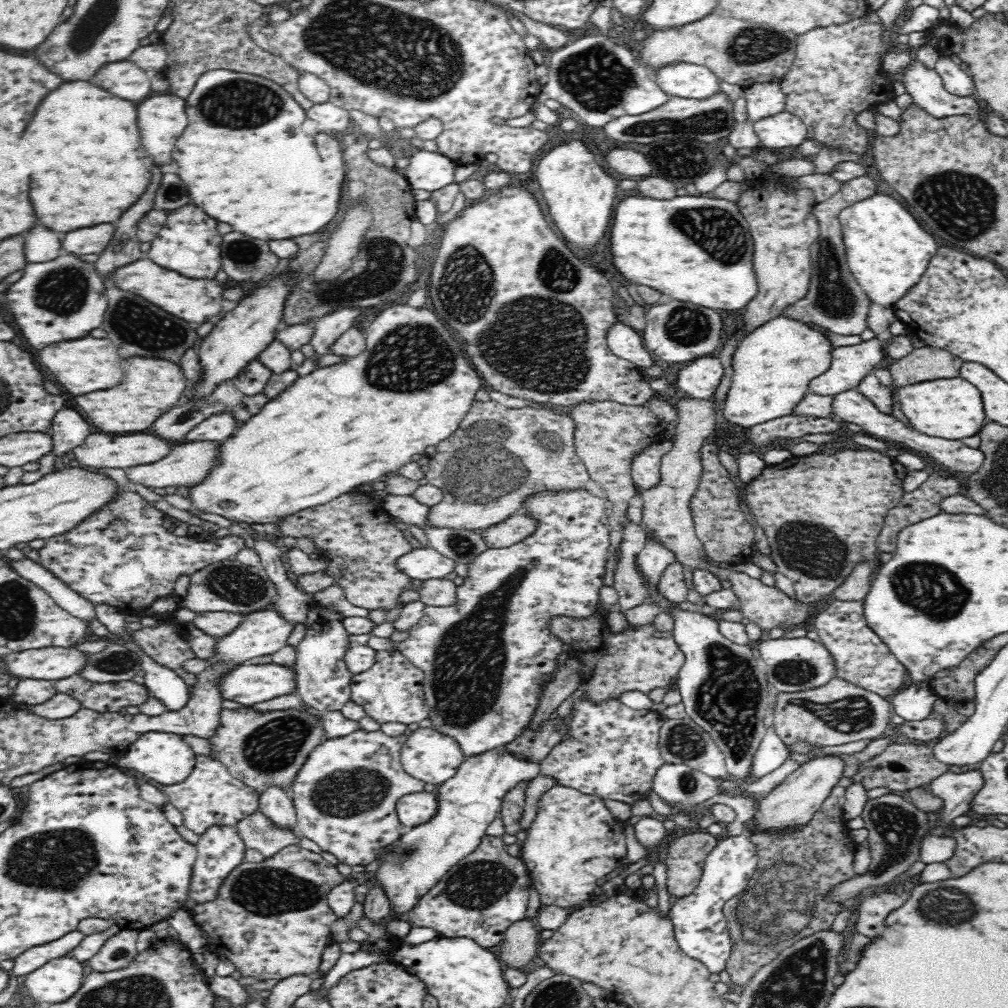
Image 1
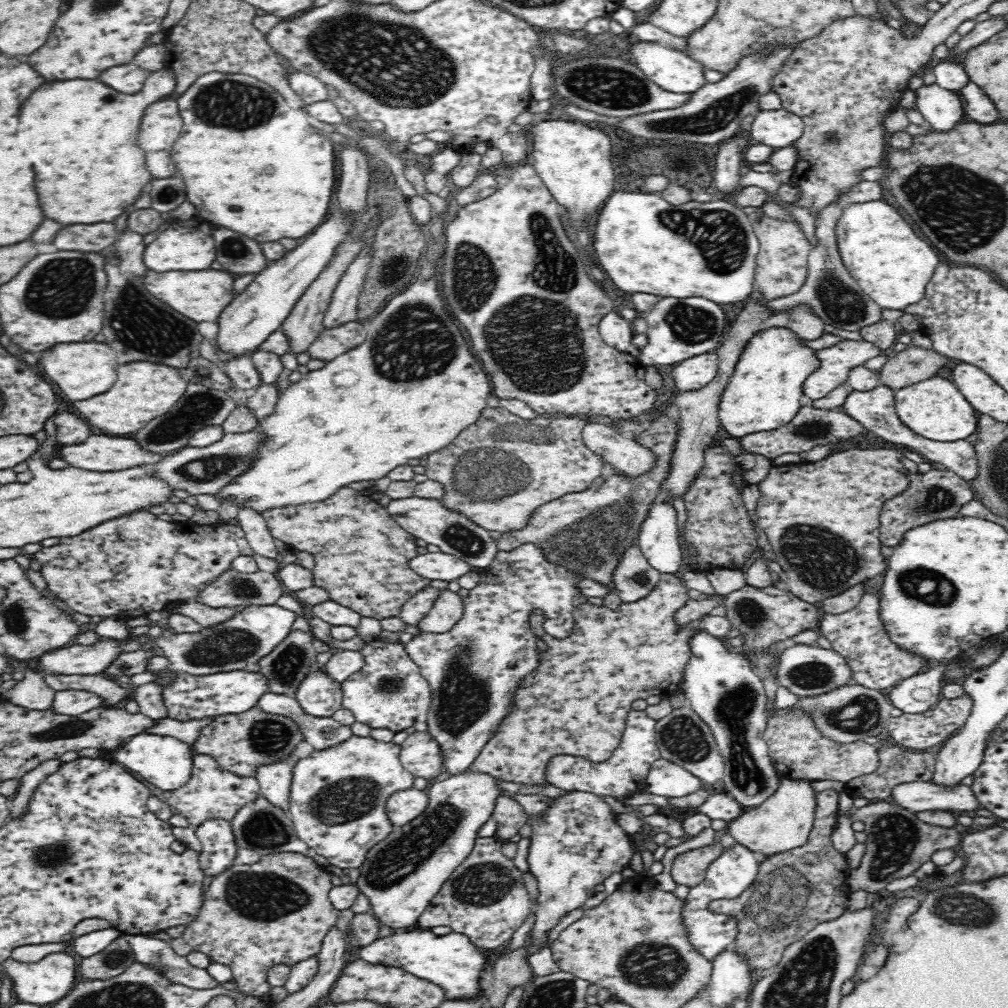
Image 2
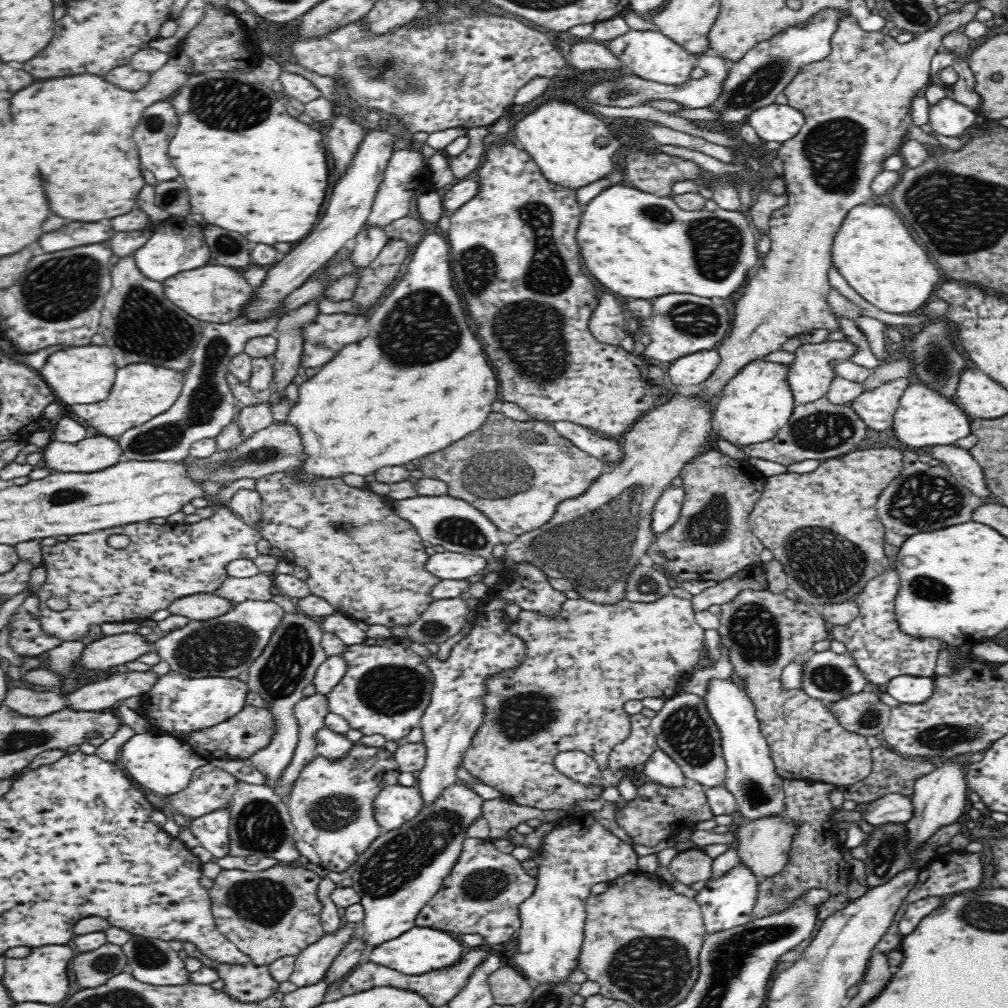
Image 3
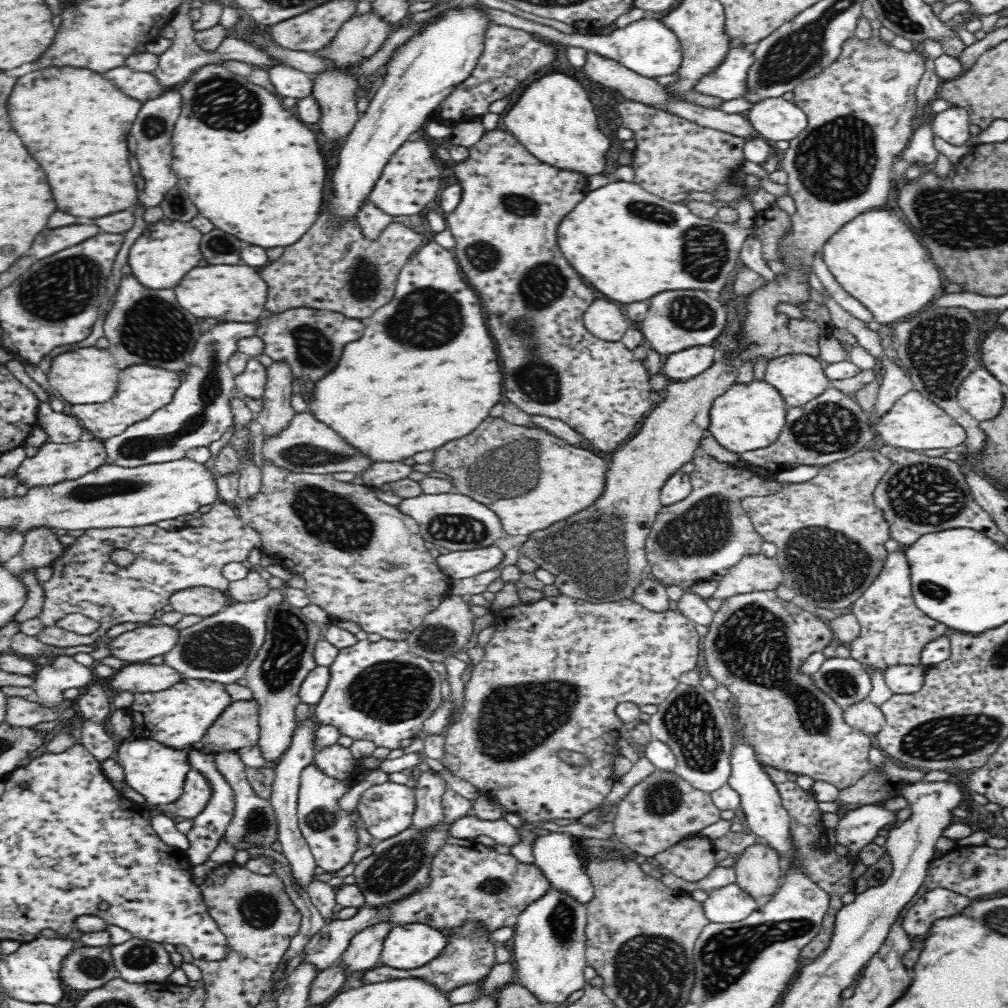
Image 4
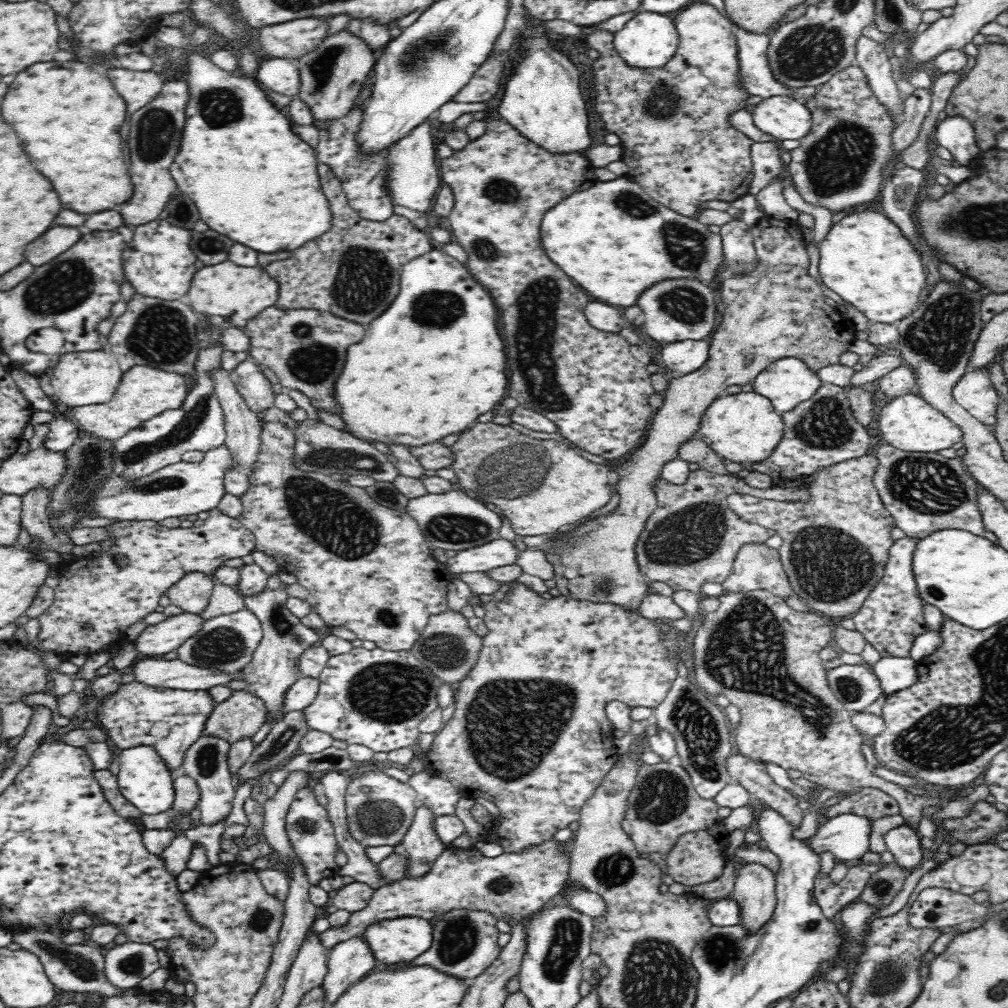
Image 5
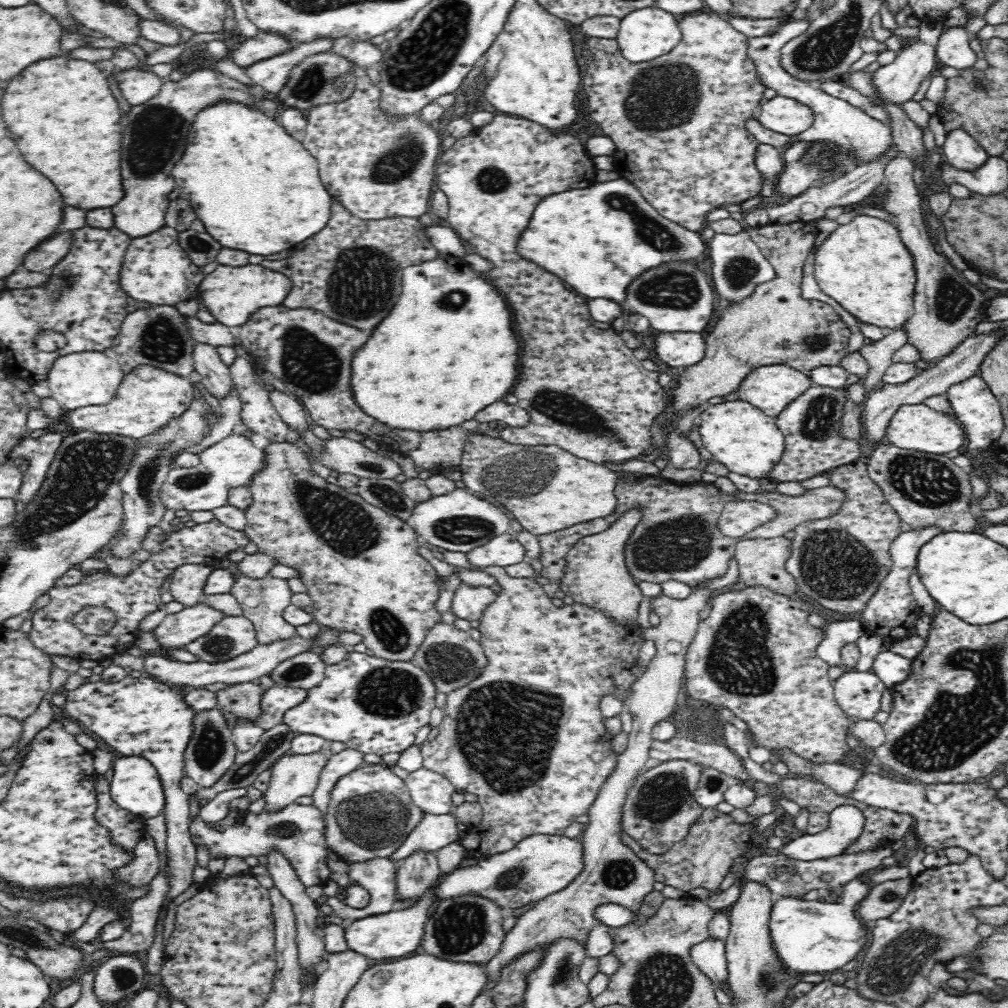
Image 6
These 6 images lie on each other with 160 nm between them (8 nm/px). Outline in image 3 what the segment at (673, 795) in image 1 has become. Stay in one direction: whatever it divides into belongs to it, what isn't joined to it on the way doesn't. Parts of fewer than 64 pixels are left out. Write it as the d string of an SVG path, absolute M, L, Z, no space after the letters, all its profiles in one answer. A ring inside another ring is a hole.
M660 748L652 754L643 768L646 783L658 783L668 789L689 785L680 766Z

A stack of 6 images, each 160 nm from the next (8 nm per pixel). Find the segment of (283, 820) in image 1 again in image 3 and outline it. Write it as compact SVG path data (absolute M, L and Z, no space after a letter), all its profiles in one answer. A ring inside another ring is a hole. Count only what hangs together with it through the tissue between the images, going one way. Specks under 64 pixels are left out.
M302 613L286 614L262 655L248 668L250 691L271 704L269 709L277 720L277 731L268 748L256 752L251 758L254 767L264 775L264 784L274 790L284 770L293 762L294 752L298 748L300 725L293 711L294 704L302 701L304 688L314 681L316 671L328 658L322 647L323 634L318 619Z

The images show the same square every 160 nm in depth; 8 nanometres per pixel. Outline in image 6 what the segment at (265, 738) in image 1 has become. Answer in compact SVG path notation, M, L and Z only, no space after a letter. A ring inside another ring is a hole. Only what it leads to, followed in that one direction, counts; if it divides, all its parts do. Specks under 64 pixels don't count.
M253 682L230 685L230 688L216 692L216 695L217 708L232 729L240 721L255 722L262 714L261 699L264 691Z

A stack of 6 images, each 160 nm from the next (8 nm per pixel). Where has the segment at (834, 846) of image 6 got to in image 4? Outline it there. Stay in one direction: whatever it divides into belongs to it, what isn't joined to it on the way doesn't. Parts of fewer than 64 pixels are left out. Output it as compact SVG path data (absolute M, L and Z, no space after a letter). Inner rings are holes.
M884 803L866 804L854 810L843 810L835 828L836 844L849 848L853 858L866 844L870 844L882 828L897 821L897 812L886 808Z

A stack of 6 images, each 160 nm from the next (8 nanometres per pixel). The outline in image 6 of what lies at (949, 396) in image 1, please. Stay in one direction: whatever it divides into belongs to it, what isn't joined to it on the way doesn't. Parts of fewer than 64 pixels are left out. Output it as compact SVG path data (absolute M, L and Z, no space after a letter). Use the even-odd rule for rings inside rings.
M924 403L899 406L886 426L886 438L898 448L934 454L948 454L952 450L963 450L967 442L965 430L954 417L931 410Z

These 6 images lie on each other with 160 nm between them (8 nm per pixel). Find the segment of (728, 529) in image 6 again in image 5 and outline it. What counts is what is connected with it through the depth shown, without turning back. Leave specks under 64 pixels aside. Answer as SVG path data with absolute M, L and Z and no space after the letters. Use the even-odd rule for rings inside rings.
M871 451L864 456L819 469L816 478L804 485L810 493L808 500L778 501L740 493L727 498L729 508L738 516L770 529L782 538L778 552L793 592L810 610L816 610L824 616L848 618L858 613L862 602L884 576L889 548L893 545L890 532L895 526L872 484L878 465L879 462Z

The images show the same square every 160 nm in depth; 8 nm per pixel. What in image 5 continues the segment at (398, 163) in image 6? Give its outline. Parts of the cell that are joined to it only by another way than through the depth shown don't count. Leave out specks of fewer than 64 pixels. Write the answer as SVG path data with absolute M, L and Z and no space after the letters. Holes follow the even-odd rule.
M358 101L346 116L333 121L316 122L320 132L320 144L316 148L316 156L318 156L318 162L330 167L334 175L342 181L342 188L347 195L349 206L366 220L382 222L394 214L392 200L384 187L389 151L382 150L380 154L374 154L374 156L359 154L355 135L362 122L363 107L364 104Z

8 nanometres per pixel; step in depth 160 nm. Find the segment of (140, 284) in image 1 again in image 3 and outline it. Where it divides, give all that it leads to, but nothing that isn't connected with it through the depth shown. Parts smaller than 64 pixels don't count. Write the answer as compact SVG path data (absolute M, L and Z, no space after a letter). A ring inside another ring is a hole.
M204 266L198 270L188 270L176 274L174 278L162 282L166 298L180 306L190 316L207 323L226 324L233 322L240 314L242 306L254 296L254 287L243 276L226 266Z

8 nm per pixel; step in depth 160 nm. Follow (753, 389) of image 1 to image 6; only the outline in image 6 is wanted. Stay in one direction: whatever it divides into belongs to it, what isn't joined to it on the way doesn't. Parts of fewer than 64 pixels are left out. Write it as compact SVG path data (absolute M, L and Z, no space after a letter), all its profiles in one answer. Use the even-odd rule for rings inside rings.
M740 399L725 400L719 404L707 403L703 408L704 412L700 414L702 422L698 427L700 435L700 439L697 440L698 445L704 446L708 452L711 452L713 458L724 464L729 472L736 472L750 478L765 478L768 470L782 458L784 452L784 433L778 428L777 418L764 414L764 411L759 410L757 406Z

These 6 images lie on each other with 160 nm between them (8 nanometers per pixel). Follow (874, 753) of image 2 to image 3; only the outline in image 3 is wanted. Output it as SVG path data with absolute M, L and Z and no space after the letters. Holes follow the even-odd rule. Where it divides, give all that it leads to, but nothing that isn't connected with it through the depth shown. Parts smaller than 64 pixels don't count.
M742 590L736 598L721 604L720 628L722 644L730 651L730 663L734 666L734 676L744 680L748 697L754 703L760 723L761 733L767 740L770 757L776 772L783 779L807 780L834 784L836 787L856 784L871 772L873 759L866 737L843 729L838 719L830 713L825 702L810 698L801 690L783 690L781 672L798 657L812 651L815 642L828 640L830 630L821 616L819 607L786 597L784 593L772 593L766 590Z

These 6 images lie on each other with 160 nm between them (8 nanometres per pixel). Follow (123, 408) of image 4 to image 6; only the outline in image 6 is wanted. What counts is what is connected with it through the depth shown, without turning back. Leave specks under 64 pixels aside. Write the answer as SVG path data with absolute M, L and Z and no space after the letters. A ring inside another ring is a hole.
M140 365L124 375L122 386L114 400L106 406L84 406L66 412L70 426L80 431L98 434L142 438L152 434L158 426L180 417L190 406L194 395L194 384L189 378L172 374L156 367Z

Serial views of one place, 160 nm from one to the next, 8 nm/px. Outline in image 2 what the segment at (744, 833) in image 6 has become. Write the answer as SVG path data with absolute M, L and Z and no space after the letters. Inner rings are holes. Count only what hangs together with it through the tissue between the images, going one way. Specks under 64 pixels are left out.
M714 839L714 842L709 845L678 854L671 865L671 876L674 882L690 889L694 888L702 882L706 868L710 862L720 856L722 850L722 843Z

